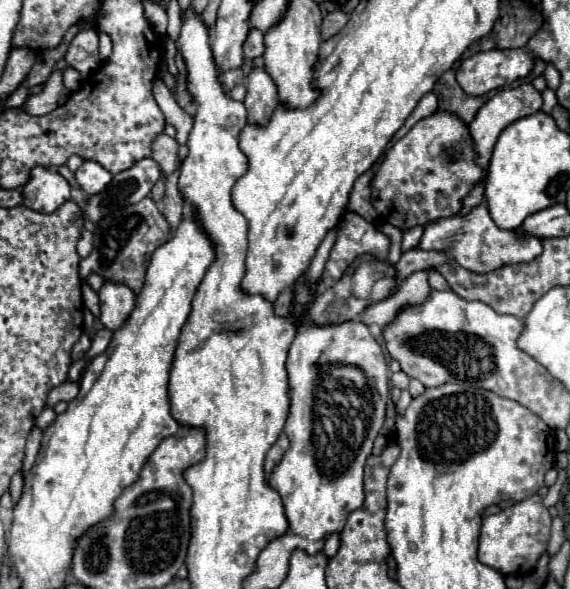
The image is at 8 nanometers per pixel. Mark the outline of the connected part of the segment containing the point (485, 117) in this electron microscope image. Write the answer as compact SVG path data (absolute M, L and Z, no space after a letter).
M520 84L516 88L506 88L506 90L500 90L498 94L494 94L476 114L476 118L470 122L470 134L474 138L474 144L476 144L476 154L478 154L478 164L486 170L488 168L488 162L490 162L490 156L492 156L492 148L500 136L500 132L512 124L514 120L518 118L524 118L524 116L530 116L534 112L538 112L542 108L542 96L540 92L532 86L532 84Z

